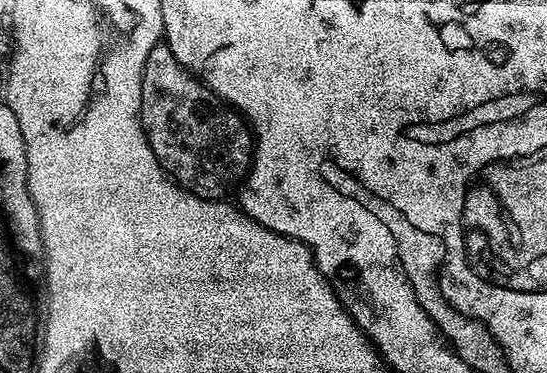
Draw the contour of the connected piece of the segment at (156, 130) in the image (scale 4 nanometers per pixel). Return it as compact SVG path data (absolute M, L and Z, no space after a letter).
M156 45L143 67L141 125L165 172L205 201L220 201L249 175L255 138L248 121L215 96L200 77L181 66L168 45Z

